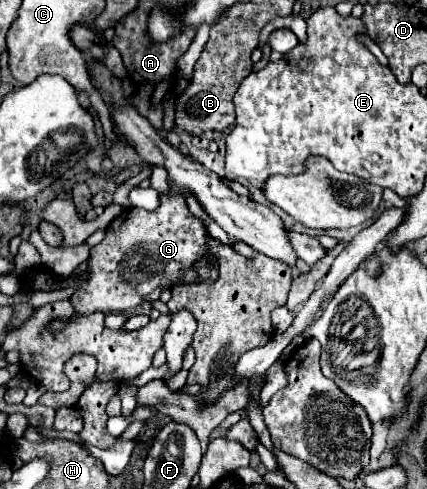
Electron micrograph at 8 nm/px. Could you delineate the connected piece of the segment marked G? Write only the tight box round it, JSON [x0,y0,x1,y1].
[69,191,217,315]

